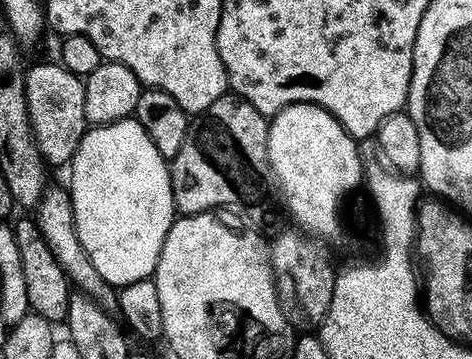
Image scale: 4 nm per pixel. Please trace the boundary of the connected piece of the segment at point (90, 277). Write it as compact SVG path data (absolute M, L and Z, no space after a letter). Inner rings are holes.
M47 186L42 200L36 208L36 222L44 241L48 241L48 249L56 257L56 261L64 269L67 279L81 294L92 297L106 311L111 313L119 310L119 292L100 273L96 273L96 265L88 257L84 245L80 245L80 237L76 233L76 221L74 220L74 202L70 200L69 190L65 186Z

